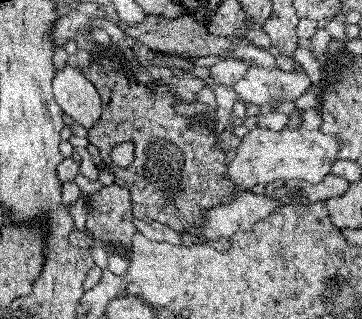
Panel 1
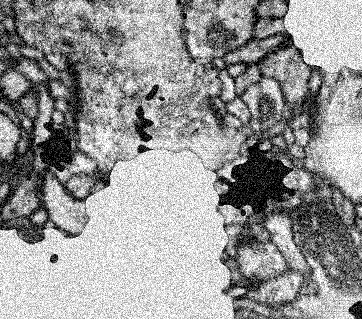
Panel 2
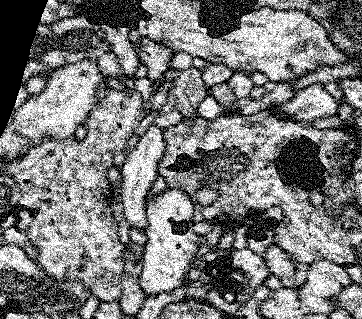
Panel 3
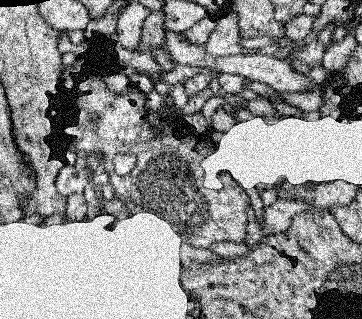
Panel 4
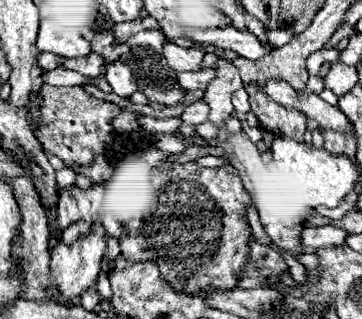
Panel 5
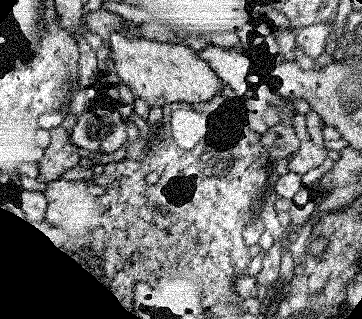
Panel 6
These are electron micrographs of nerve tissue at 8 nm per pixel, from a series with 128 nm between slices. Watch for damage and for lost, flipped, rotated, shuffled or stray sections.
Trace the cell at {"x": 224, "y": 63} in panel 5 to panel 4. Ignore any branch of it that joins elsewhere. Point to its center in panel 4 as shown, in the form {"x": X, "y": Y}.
{"x": 224, "y": 43}

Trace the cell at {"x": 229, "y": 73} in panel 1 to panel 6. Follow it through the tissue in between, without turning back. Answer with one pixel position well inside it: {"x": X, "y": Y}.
{"x": 75, "y": 172}

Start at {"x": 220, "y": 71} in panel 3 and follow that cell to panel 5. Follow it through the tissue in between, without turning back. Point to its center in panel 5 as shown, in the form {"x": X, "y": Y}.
{"x": 77, "y": 231}

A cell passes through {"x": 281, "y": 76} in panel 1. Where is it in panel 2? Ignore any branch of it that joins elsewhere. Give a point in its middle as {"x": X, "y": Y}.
{"x": 265, "y": 102}

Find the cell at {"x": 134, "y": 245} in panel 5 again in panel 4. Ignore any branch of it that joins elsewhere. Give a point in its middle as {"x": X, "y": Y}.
{"x": 181, "y": 192}

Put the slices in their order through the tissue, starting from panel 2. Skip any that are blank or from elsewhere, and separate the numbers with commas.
2, 6, 3, 1, 4, 5

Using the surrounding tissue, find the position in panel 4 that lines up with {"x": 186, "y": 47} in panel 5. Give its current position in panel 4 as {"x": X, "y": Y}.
{"x": 187, "y": 25}

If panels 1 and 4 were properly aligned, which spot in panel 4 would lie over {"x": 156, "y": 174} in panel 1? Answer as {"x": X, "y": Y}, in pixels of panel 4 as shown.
{"x": 159, "y": 181}

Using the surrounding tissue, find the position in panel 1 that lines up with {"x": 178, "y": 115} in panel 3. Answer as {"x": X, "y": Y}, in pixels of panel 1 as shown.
{"x": 130, "y": 211}

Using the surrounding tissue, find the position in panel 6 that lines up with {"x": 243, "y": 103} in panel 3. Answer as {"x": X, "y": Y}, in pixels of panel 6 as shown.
{"x": 270, "y": 182}

